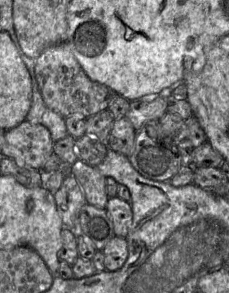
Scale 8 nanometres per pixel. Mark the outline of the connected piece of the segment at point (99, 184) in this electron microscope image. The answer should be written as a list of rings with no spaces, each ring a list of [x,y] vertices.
[[[77,160],[71,166],[73,175],[80,184],[87,203],[98,208],[105,208],[109,197],[106,192],[106,177],[98,169],[81,160]]]

